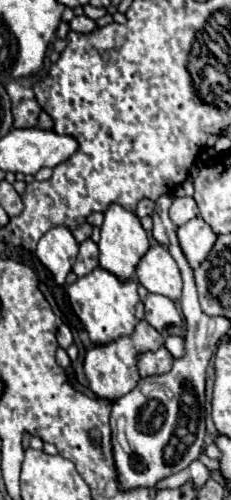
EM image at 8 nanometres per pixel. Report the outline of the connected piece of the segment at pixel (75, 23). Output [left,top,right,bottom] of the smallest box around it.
[70,16,96,32]

